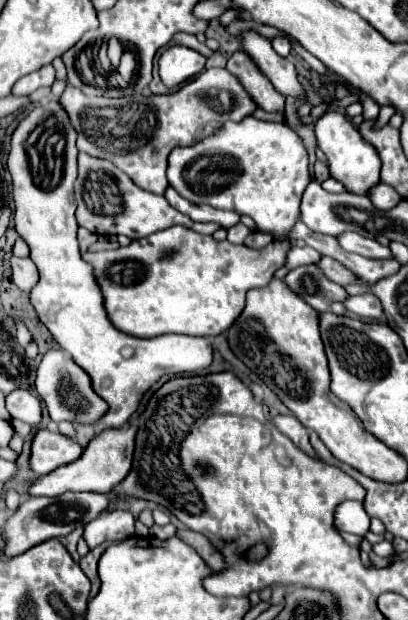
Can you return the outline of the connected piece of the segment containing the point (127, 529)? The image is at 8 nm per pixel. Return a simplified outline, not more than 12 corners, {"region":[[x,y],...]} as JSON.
{"region":[[128,510],[104,512],[84,528],[90,548],[134,536]]}

